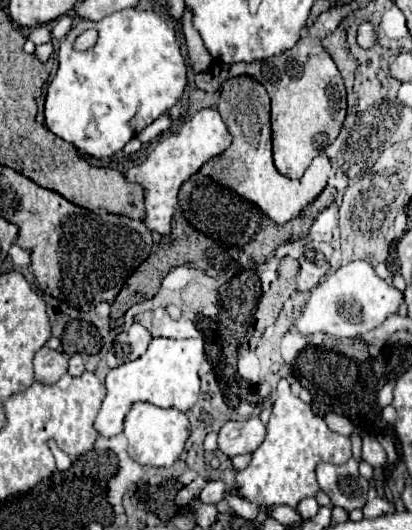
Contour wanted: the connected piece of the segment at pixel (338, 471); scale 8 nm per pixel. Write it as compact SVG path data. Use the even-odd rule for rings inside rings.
M349 458L345 464L317 464L315 468L319 488L331 498L333 506L341 506L347 512L363 508L367 502L369 482L359 474L357 460Z

